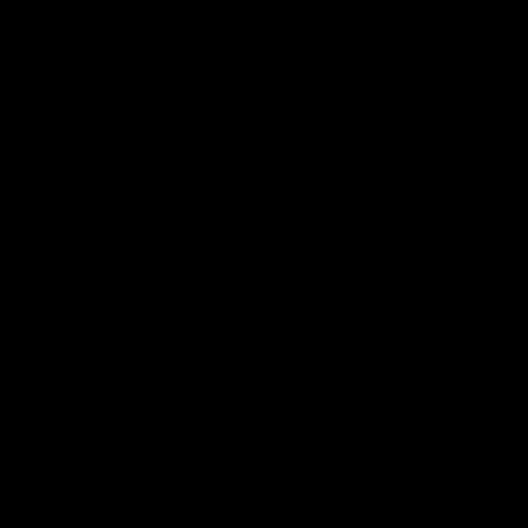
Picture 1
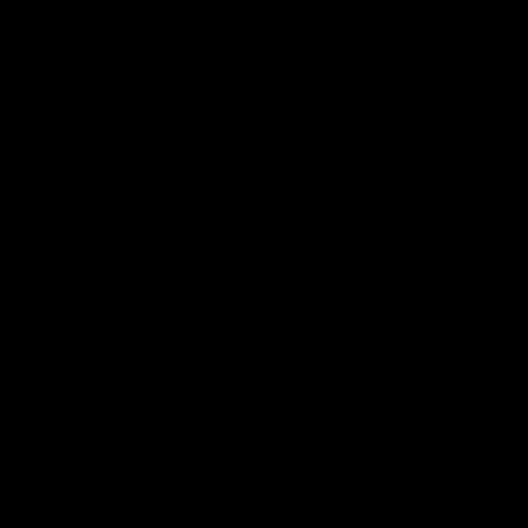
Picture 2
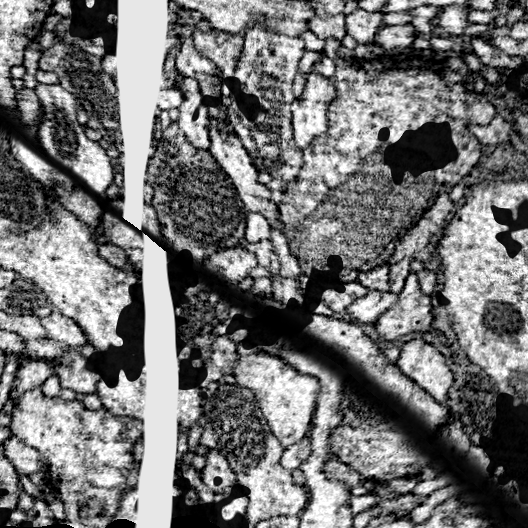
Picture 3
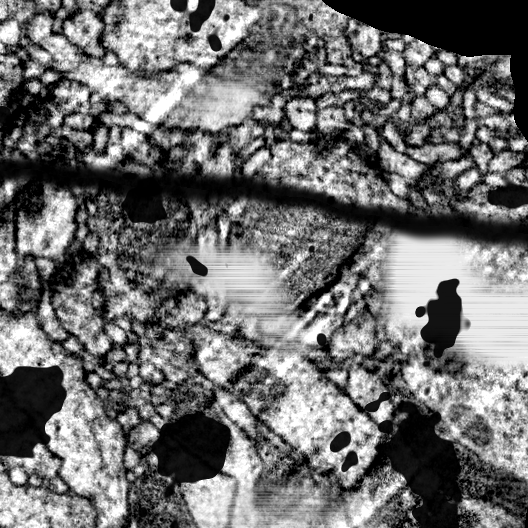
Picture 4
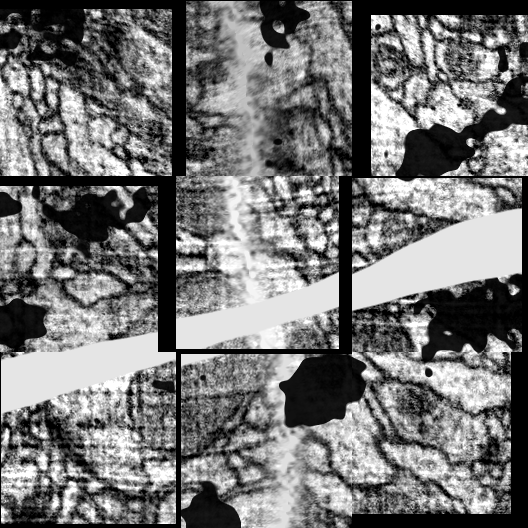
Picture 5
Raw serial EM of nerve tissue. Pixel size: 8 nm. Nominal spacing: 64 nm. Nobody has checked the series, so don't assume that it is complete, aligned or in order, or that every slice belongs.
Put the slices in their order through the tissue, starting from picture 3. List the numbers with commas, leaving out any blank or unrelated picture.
3, 4, 5

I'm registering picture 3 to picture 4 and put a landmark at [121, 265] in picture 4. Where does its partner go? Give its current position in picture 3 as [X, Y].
[172, 219]

